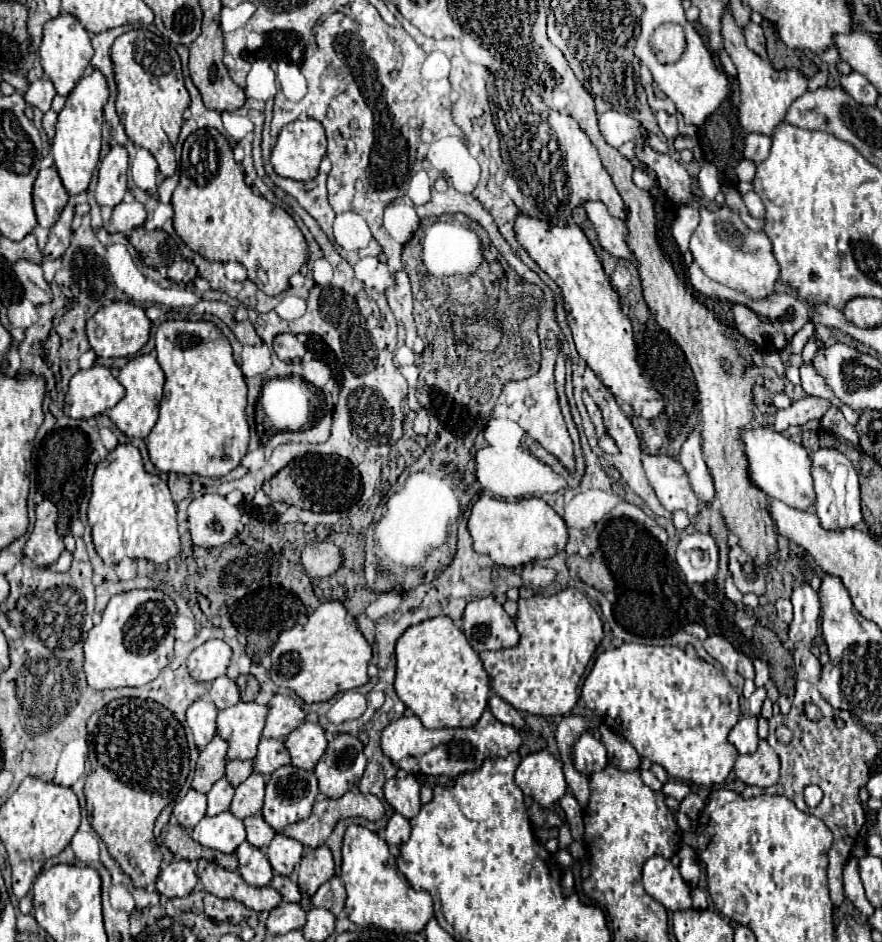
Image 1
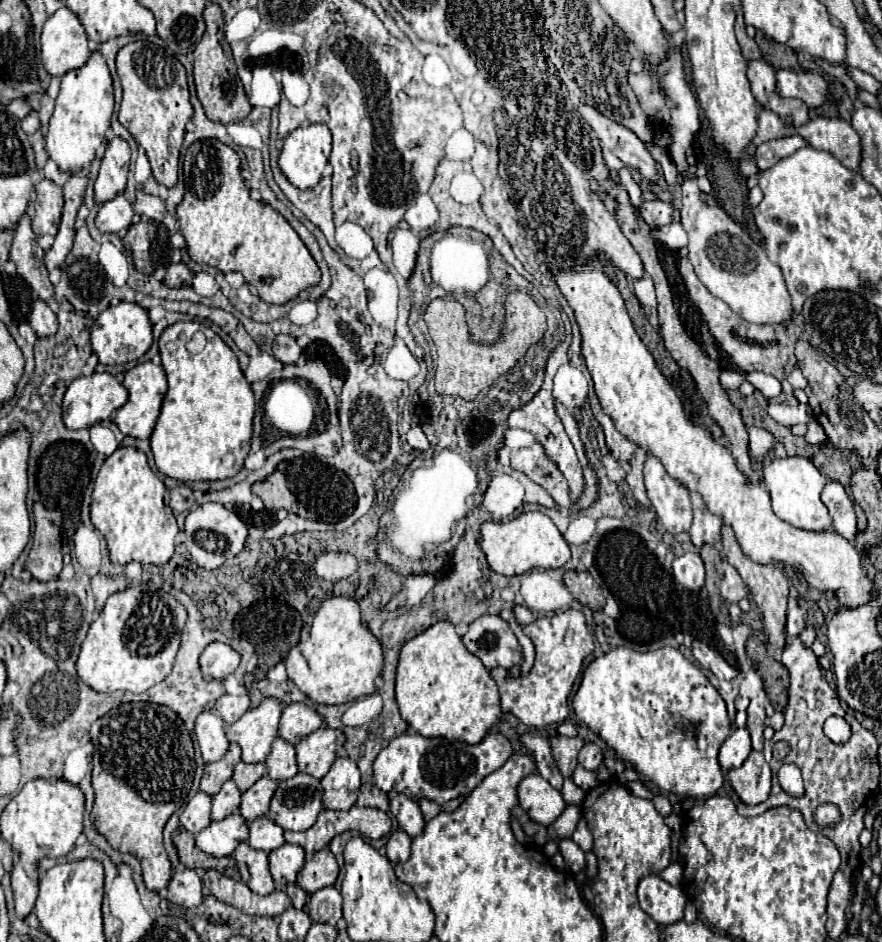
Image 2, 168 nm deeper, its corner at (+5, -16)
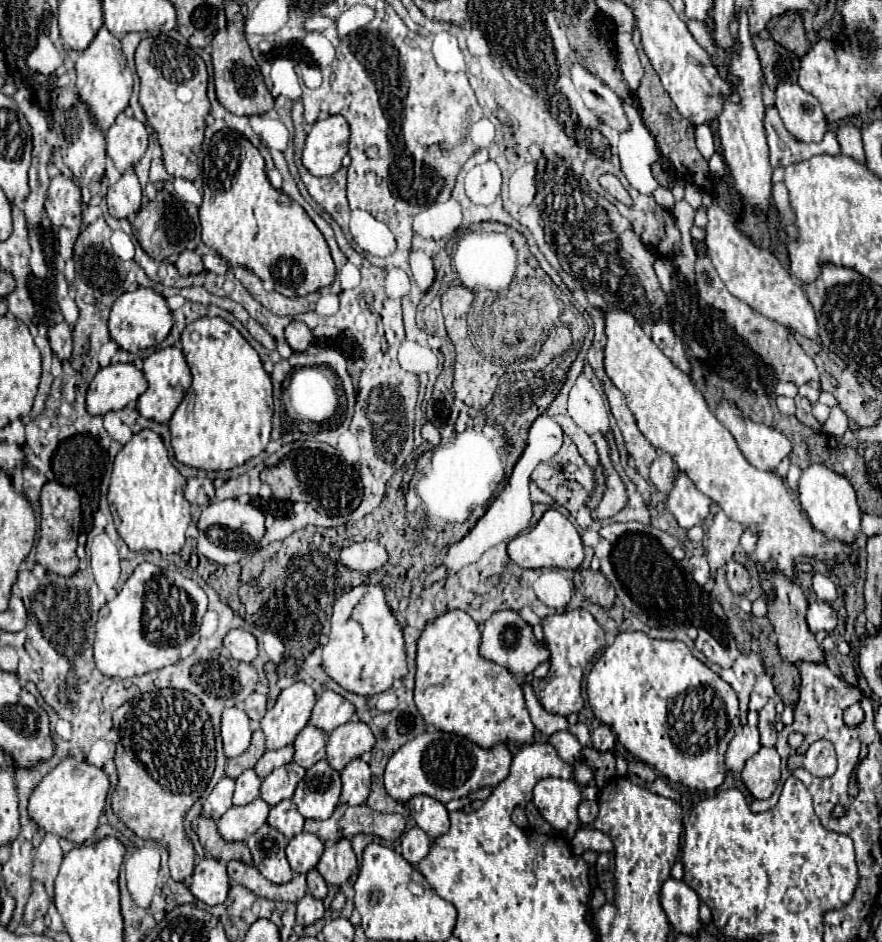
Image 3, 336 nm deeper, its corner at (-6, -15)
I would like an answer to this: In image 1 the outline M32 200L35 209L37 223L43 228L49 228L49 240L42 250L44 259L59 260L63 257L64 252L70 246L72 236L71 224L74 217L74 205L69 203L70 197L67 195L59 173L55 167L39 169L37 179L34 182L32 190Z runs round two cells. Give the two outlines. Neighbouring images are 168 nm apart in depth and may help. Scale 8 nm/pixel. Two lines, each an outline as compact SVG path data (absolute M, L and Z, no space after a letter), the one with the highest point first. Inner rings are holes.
M55 167L39 169L33 185L32 200L37 223L45 229L51 229L70 201Z
M68 202L63 212L61 212L61 217L59 217L57 223L51 227L49 240L47 240L47 245L42 250L42 255L47 261L61 259L64 252L69 248L72 236L71 224L73 217L74 205Z

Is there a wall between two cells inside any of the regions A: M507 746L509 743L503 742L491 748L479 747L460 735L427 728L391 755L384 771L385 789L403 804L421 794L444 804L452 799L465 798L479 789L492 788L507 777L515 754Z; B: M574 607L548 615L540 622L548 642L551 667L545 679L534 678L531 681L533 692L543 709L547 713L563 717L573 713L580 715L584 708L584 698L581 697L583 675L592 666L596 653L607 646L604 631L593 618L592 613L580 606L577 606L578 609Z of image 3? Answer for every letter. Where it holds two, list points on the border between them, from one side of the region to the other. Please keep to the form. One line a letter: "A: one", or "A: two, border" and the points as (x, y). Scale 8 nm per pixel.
A: one
B: one

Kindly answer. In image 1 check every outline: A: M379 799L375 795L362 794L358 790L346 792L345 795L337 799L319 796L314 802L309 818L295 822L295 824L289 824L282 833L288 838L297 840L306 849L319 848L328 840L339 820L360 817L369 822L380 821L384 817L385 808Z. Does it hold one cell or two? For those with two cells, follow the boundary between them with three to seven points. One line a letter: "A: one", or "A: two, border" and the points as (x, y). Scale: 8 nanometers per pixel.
A: one

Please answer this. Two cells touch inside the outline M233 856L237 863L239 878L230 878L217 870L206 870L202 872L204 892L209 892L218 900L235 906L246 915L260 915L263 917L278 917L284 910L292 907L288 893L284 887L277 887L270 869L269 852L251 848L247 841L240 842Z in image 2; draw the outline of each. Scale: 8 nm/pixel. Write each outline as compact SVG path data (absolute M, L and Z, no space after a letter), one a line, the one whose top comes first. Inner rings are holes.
M243 841L234 850L233 856L237 863L239 878L252 892L268 895L277 888L269 869L269 852L255 850L247 841Z
M217 870L202 872L204 892L209 892L218 900L235 906L246 915L278 917L292 907L284 887L277 887L268 895L256 894L240 878L230 878Z

